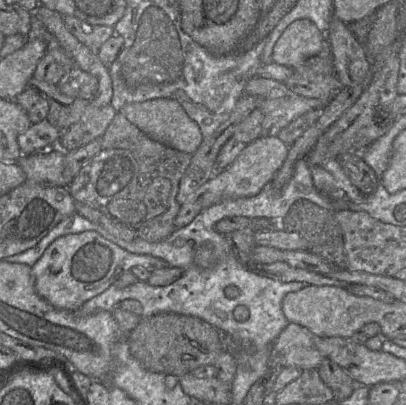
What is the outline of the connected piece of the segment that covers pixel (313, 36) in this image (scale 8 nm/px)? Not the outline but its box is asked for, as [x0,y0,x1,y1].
[272,19,331,68]

